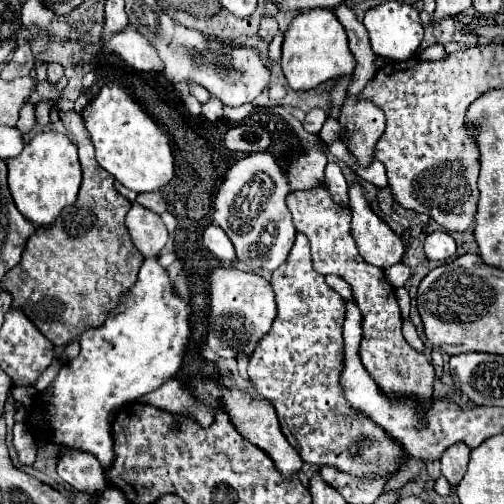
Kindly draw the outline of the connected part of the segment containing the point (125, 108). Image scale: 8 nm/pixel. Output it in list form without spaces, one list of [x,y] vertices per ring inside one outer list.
[[[120,81],[106,83],[98,97],[84,107],[82,117],[96,149],[96,161],[124,187],[136,193],[148,193],[160,189],[174,177],[170,137],[154,123]]]

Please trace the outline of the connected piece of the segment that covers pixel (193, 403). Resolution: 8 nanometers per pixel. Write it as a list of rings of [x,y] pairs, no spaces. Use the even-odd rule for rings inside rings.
[[[178,379],[166,381],[162,387],[142,397],[142,403],[148,403],[174,415],[184,415],[190,419],[194,417],[200,427],[208,427],[214,423],[214,409],[196,401]]]

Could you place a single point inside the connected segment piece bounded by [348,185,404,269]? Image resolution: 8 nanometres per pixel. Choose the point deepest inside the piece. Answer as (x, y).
(379, 245)

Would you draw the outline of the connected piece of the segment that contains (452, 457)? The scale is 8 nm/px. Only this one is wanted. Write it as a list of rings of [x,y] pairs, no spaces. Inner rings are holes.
[[[452,445],[442,455],[442,459],[440,459],[442,475],[446,477],[446,481],[450,483],[452,489],[456,489],[458,483],[462,481],[466,467],[468,467],[468,461],[470,461],[470,449],[466,445]]]

